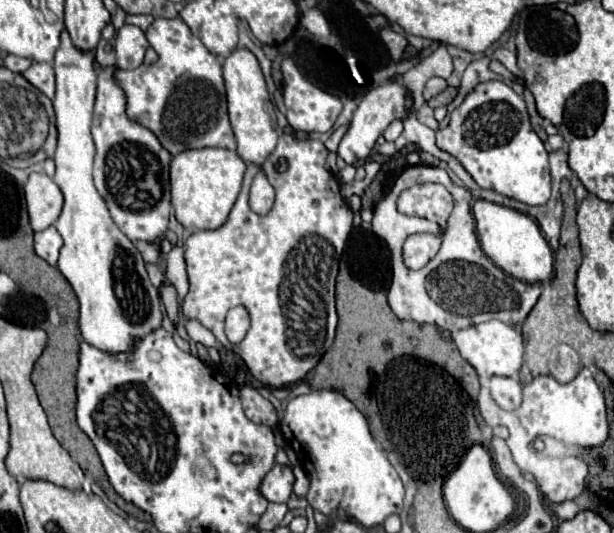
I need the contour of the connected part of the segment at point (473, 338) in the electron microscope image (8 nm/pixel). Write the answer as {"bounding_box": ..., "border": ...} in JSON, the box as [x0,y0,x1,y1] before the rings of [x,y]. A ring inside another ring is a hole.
{"bounding_box":[452,321,524,379],"border":[[[486,321],[480,325],[472,325],[468,329],[460,329],[452,337],[454,337],[454,343],[456,343],[460,355],[476,369],[476,373],[482,379],[488,379],[494,375],[512,377],[522,367],[522,353],[524,353],[522,333],[518,329],[514,329],[512,325],[506,325],[502,321]]]}

